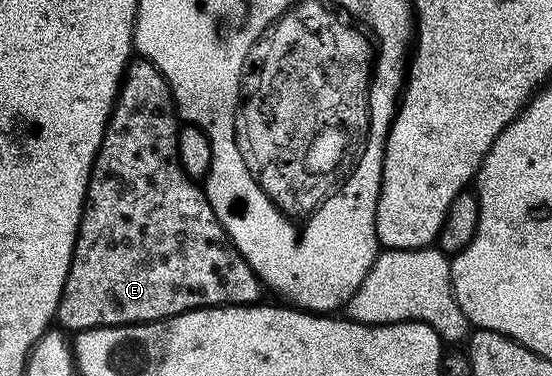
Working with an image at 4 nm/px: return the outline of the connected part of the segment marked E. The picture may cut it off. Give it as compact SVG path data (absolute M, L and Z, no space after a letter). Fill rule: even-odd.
M135 57L126 68L122 78L122 87L118 89L118 99L114 102L114 111L104 132L104 140L94 158L94 167L90 173L90 183L86 189L86 204L82 207L82 219L78 225L78 239L74 242L74 255L68 268L66 283L58 301L56 322L63 331L81 332L95 330L101 326L136 326L139 322L160 322L183 314L186 310L197 310L207 306L248 306L259 301L264 287L259 282L254 269L247 264L241 252L230 243L226 229L220 224L212 204L206 198L205 189L195 179L189 178L180 164L178 155L178 131L180 115L174 105L174 93L166 83L166 77L146 58Z

